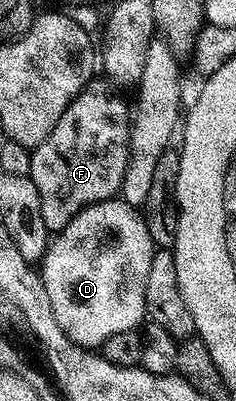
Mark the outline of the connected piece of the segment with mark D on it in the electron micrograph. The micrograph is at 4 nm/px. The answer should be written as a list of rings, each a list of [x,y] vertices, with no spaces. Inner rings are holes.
[[[122,199],[89,205],[50,240],[39,272],[59,327],[76,345],[96,350],[111,335],[134,331],[146,320],[147,271],[154,252],[142,210]]]

